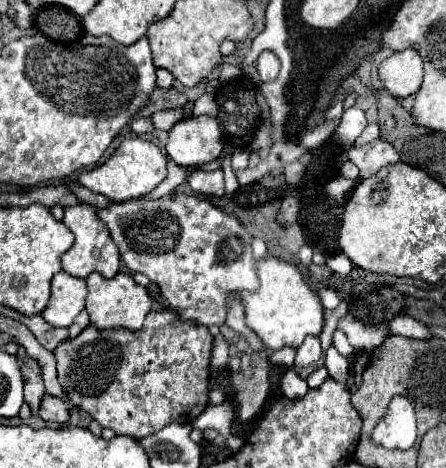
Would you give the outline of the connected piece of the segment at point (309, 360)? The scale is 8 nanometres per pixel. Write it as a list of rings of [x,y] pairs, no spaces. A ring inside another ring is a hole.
[[[310,336],[302,342],[302,346],[296,348],[296,358],[294,364],[296,366],[312,366],[320,360],[322,356],[322,348],[320,348],[320,340],[316,336]]]

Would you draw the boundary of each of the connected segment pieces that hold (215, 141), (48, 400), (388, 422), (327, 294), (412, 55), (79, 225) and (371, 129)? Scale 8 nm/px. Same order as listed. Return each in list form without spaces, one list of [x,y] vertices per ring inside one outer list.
[[[214,116],[188,118],[172,126],[166,140],[166,154],[178,166],[196,168],[222,154],[224,136]]]
[[[46,394],[40,404],[40,418],[46,422],[56,422],[56,424],[66,424],[70,418],[70,412],[66,408],[66,402],[60,398],[54,398]]]
[[[394,398],[390,402],[386,418],[382,418],[374,432],[372,440],[384,448],[408,450],[416,440],[416,416],[408,398]]]
[[[320,288],[320,298],[322,298],[322,304],[326,310],[334,310],[340,304],[340,300],[332,288]]]
[[[400,50],[388,56],[380,64],[380,80],[384,88],[396,96],[396,98],[406,98],[410,94],[416,94],[422,82],[422,58],[416,50]]]
[[[76,204],[72,208],[66,208],[64,224],[76,236],[74,246],[62,254],[62,270],[64,272],[68,272],[70,276],[78,276],[78,278],[86,278],[92,272],[100,272],[104,278],[114,278],[120,272],[118,248],[116,248],[114,240],[110,238],[106,224],[102,220],[98,220],[96,212],[90,206]]]
[[[378,122],[368,124],[368,126],[364,128],[362,134],[356,139],[353,146],[360,146],[378,139],[380,136],[380,129],[378,125]]]

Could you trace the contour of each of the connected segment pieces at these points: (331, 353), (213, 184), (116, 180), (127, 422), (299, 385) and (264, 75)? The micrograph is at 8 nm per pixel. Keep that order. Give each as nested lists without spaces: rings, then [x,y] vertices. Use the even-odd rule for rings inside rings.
[[[330,346],[330,350],[326,352],[326,368],[338,382],[346,382],[350,378],[350,358],[340,356],[334,346]]]
[[[196,168],[188,176],[188,184],[196,194],[204,194],[204,196],[222,196],[224,194],[224,174],[222,174],[222,170],[206,172],[206,170]]]
[[[130,138],[124,140],[104,164],[96,166],[94,170],[82,172],[78,182],[90,188],[92,192],[106,196],[108,200],[126,202],[150,194],[166,176],[168,176],[168,158],[152,142],[142,138]]]
[[[150,312],[142,330],[132,332],[126,328],[98,330],[88,326],[74,340],[62,342],[54,354],[58,360],[58,378],[68,394],[68,400],[88,412],[102,428],[112,428],[120,436],[132,436],[136,440],[158,432],[170,422],[194,422],[198,414],[208,406],[208,376],[210,376],[210,350],[212,336],[206,326],[194,326],[190,322],[178,322],[174,312]]]
[[[288,370],[282,378],[282,394],[292,400],[300,400],[308,392],[306,380],[302,380],[294,370]]]
[[[262,52],[260,58],[258,58],[258,64],[256,64],[256,70],[258,70],[258,76],[260,76],[260,82],[272,82],[276,80],[278,72],[280,72],[280,60],[274,52]]]

